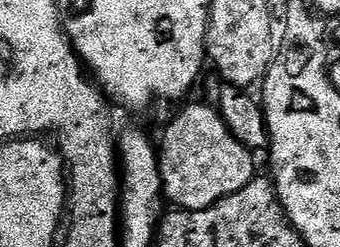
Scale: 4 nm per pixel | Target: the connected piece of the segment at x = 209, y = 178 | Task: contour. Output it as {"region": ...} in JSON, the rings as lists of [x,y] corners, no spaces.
{"region":[[[191,103],[184,111],[176,113],[175,120],[163,131],[163,144],[158,144],[157,154],[166,202],[180,211],[209,209],[217,201],[245,189],[245,185],[257,177],[256,156],[233,135],[218,110],[214,106],[206,107],[203,103]]]}

